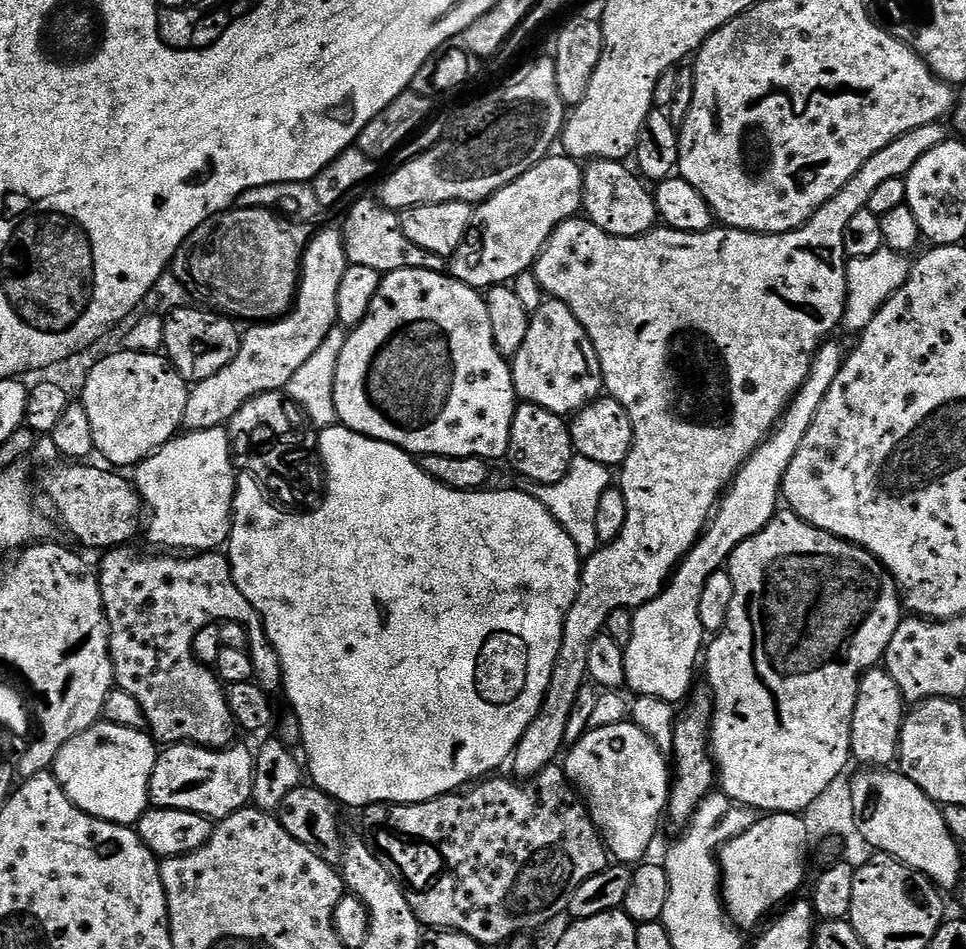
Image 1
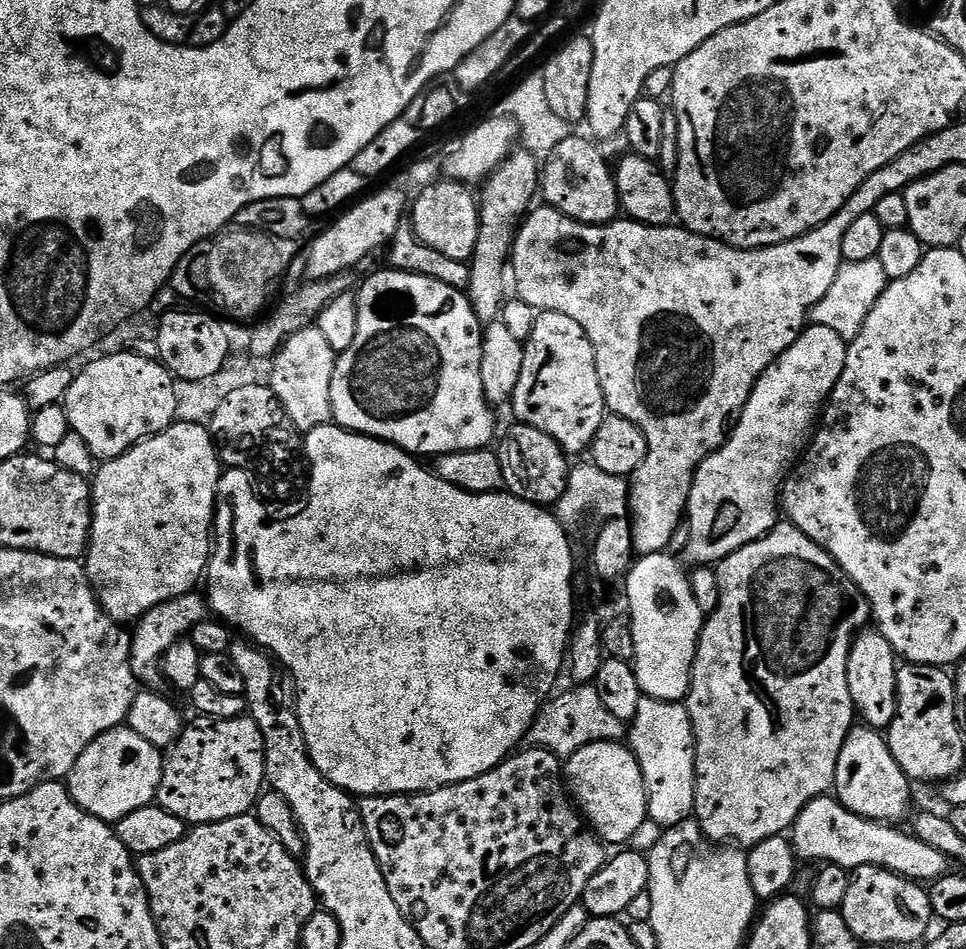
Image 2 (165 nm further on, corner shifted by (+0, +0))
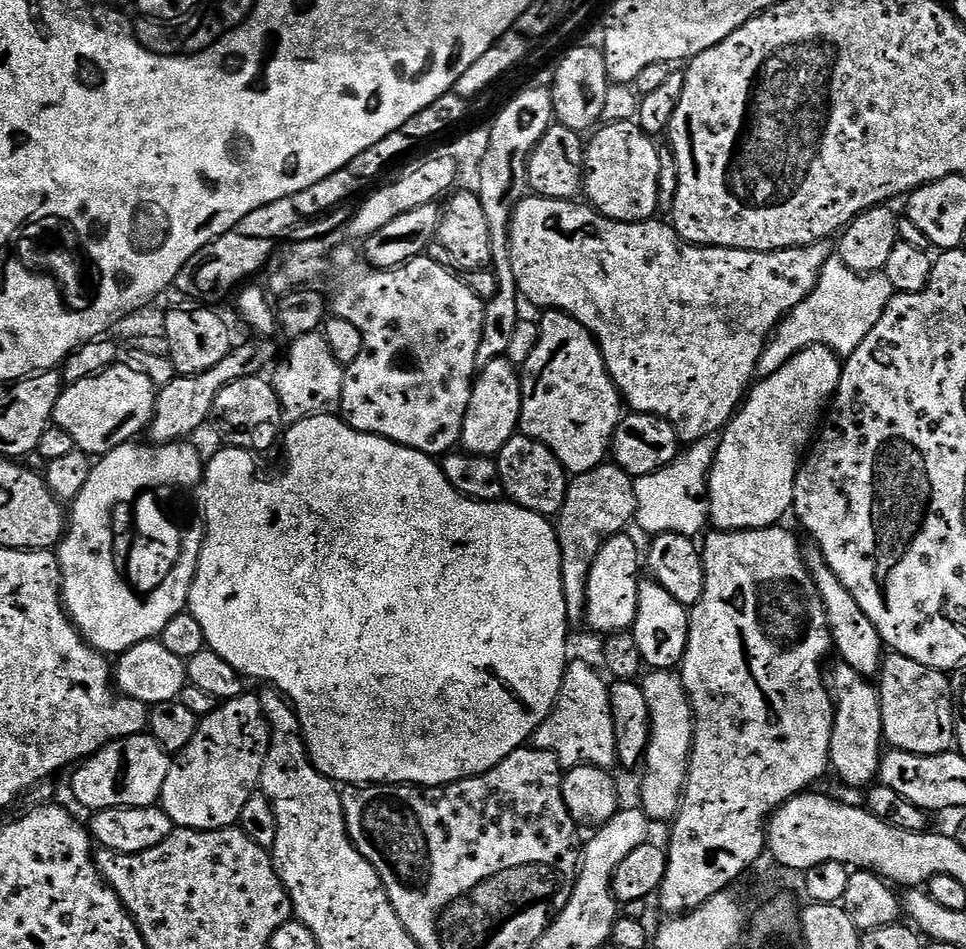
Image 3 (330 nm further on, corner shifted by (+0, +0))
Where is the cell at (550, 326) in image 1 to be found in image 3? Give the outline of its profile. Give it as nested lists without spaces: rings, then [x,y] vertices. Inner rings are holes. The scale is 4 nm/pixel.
[[[548,310],[539,317],[540,337],[534,354],[522,366],[520,385],[522,386],[522,414],[519,431],[523,435],[542,442],[562,462],[564,471],[579,474],[594,470],[605,463],[609,455],[612,439],[626,412],[626,405],[620,391],[608,374],[600,346],[591,332],[587,332],[573,316],[564,312]]]

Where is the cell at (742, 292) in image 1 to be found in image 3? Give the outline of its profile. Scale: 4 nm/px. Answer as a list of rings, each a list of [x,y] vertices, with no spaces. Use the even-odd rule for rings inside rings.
[[[535,194],[525,196],[523,202],[516,207],[512,215],[512,225],[510,226],[510,262],[514,266],[514,278],[516,279],[516,286],[521,297],[523,297],[527,303],[529,300],[530,303],[537,304],[540,310],[555,310],[564,312],[568,316],[573,316],[587,332],[591,332],[597,344],[600,346],[600,353],[604,356],[604,364],[608,367],[608,374],[611,376],[613,382],[615,382],[616,389],[620,391],[625,405],[634,412],[666,418],[672,423],[674,430],[680,435],[680,439],[685,445],[697,444],[700,440],[715,437],[717,433],[728,427],[728,421],[736,415],[742,401],[745,399],[746,393],[749,391],[750,385],[753,383],[754,377],[756,376],[756,367],[762,358],[762,350],[768,345],[772,333],[776,331],[777,324],[779,324],[789,312],[793,312],[816,288],[816,283],[820,280],[822,270],[826,266],[829,256],[833,255],[834,252],[833,245],[832,248],[830,245],[831,243],[821,242],[818,244],[808,244],[804,248],[787,248],[786,250],[778,250],[777,252],[747,252],[746,250],[738,250],[737,248],[705,248],[698,244],[685,244],[684,241],[680,239],[680,235],[676,232],[676,229],[672,227],[671,223],[664,221],[663,224],[660,218],[644,220],[641,224],[623,224],[621,220],[611,220],[610,218],[601,216],[595,208],[589,206],[587,203],[573,202],[571,200],[551,200],[545,196]]]

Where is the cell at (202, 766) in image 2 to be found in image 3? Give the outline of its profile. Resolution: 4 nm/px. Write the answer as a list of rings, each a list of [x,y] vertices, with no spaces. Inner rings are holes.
[[[245,694],[223,701],[209,716],[197,723],[194,738],[171,761],[168,777],[160,791],[159,807],[164,809],[176,828],[209,832],[233,827],[239,821],[247,800],[257,791],[270,745],[272,731],[268,729],[268,717],[262,710],[259,695]]]

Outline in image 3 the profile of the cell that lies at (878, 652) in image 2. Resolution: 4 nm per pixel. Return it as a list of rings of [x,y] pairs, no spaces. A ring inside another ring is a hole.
[[[805,547],[803,554],[806,566],[814,578],[814,586],[820,592],[824,603],[835,655],[840,655],[837,657],[846,666],[854,666],[854,670],[858,670],[858,674],[869,678],[875,677],[880,671],[880,665],[884,663],[886,645],[878,634],[874,622],[870,622],[870,618],[866,618],[862,606],[858,606],[858,602],[854,602],[854,594],[850,594],[850,590],[846,590],[846,586],[842,586],[838,574],[834,574],[834,570],[830,570],[820,548]]]

